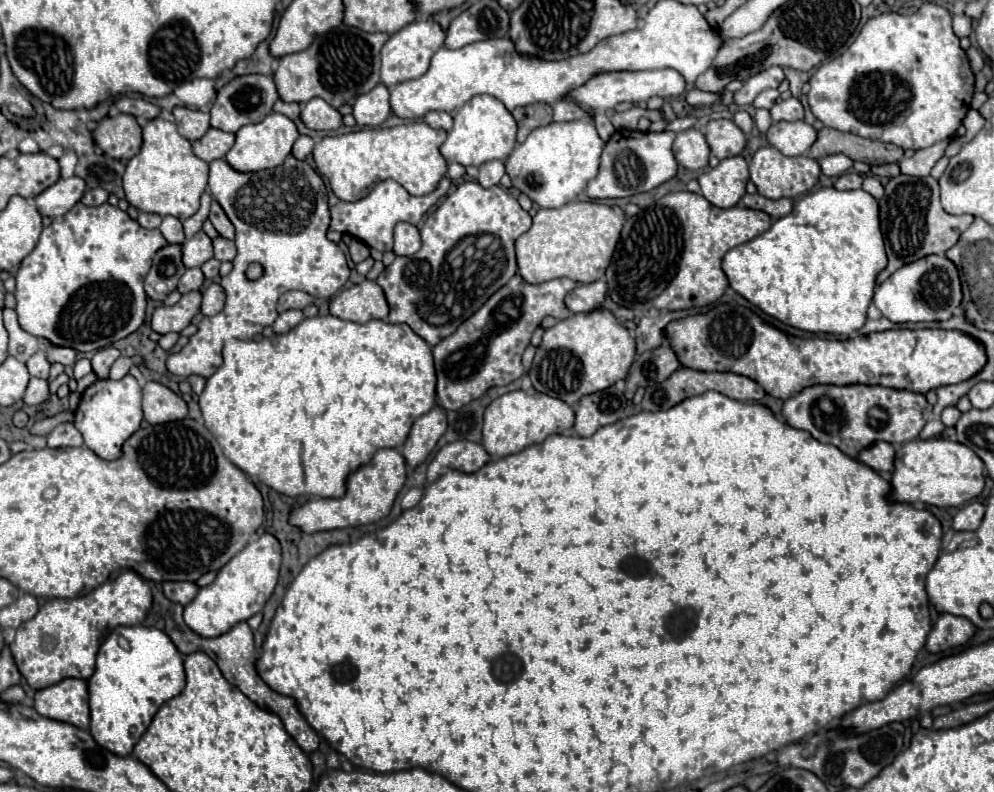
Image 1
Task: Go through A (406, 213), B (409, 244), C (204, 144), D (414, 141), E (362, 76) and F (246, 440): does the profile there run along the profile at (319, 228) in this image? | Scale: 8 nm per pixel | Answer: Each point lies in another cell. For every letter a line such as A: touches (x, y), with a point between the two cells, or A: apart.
A: touches (329, 220)
B: apart
C: touches (216, 159)
D: touches (319, 174)
E: apart
F: touches (223, 356)

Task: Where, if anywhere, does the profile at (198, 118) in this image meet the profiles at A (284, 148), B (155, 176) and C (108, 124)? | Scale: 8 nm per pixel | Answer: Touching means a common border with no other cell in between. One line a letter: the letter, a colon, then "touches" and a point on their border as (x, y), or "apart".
A: apart
B: touches (179, 132)
C: apart

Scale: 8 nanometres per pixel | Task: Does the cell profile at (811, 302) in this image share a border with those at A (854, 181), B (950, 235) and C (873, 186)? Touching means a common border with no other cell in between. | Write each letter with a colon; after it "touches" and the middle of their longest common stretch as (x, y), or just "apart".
A: touches (844, 190)
B: touches (883, 242)
C: touches (870, 194)

